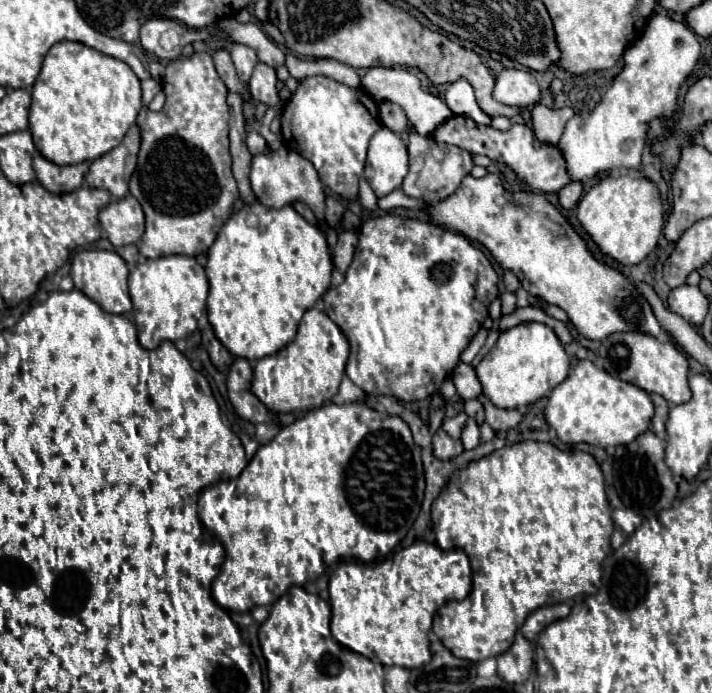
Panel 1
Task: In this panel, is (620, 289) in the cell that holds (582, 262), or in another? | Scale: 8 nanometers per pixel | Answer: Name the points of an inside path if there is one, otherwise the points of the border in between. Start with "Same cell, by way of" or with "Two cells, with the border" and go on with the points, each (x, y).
Same cell, by way of (602, 275)

